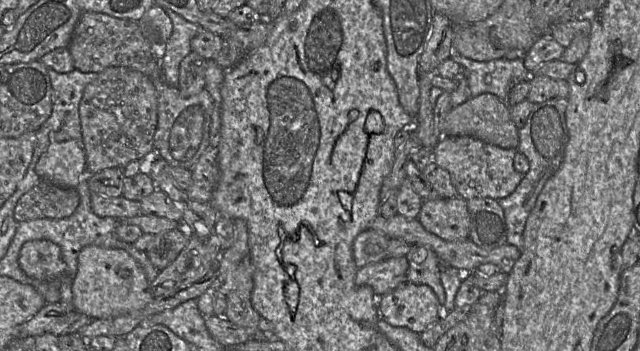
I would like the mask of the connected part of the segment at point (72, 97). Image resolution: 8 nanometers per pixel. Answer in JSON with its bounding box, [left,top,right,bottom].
[16,69,97,197]

